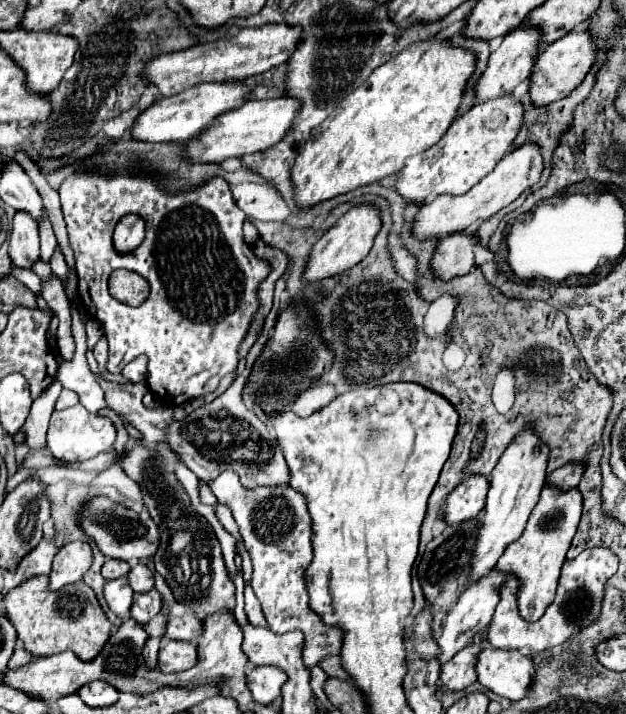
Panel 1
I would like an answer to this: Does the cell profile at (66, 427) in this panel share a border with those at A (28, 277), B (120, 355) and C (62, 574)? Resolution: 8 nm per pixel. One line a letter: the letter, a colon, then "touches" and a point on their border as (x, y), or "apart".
A: apart
B: apart
C: apart

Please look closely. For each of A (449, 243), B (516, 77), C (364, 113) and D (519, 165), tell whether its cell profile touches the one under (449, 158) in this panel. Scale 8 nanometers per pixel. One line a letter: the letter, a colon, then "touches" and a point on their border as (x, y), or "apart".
A: apart
B: touches (493, 98)
C: touches (426, 149)
D: touches (474, 185)

